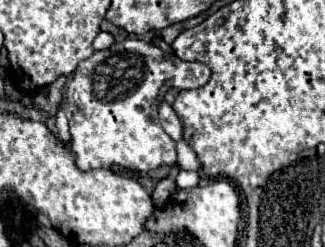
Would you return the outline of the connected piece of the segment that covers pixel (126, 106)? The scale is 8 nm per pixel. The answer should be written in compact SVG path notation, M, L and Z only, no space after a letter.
M126 38L120 44L114 44L108 50L94 52L90 58L82 60L74 72L74 78L66 86L68 102L64 102L64 110L70 124L70 142L62 144L76 156L78 170L96 170L96 168L112 168L122 166L130 170L148 172L162 164L176 162L176 144L162 130L158 122L158 104L156 100L162 96L160 88L166 84L170 88L200 88L208 82L210 68L200 62L182 62L180 58L162 52L154 44Z

